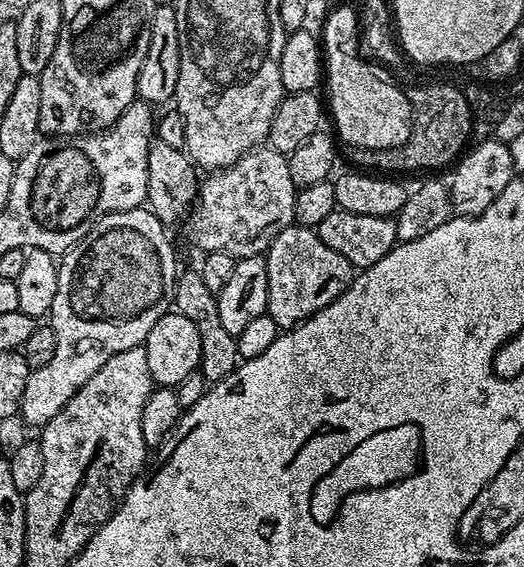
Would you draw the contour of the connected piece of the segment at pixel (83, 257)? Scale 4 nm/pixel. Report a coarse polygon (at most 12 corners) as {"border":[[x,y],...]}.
{"border":[[151,209],[98,219],[59,258],[56,346],[19,420],[42,427],[173,308]]}

